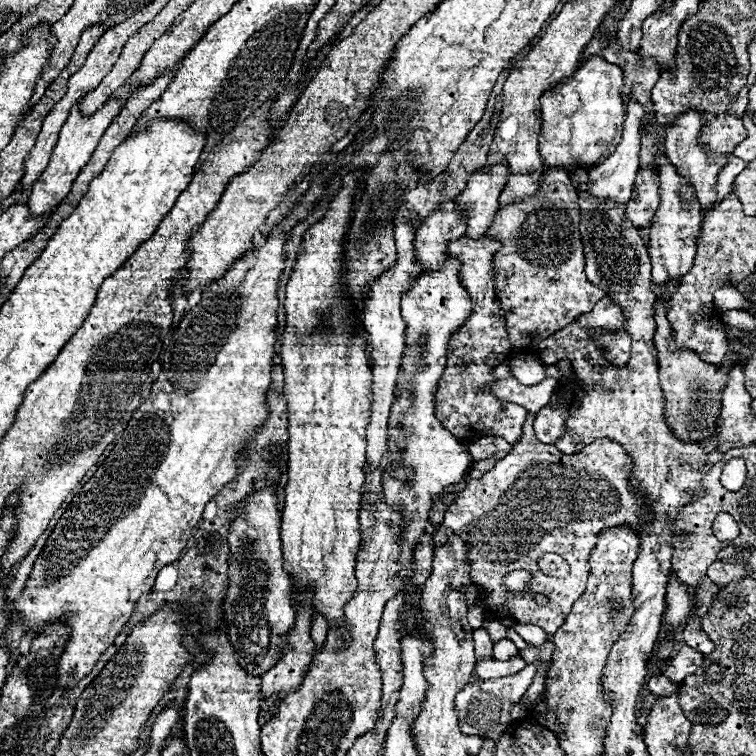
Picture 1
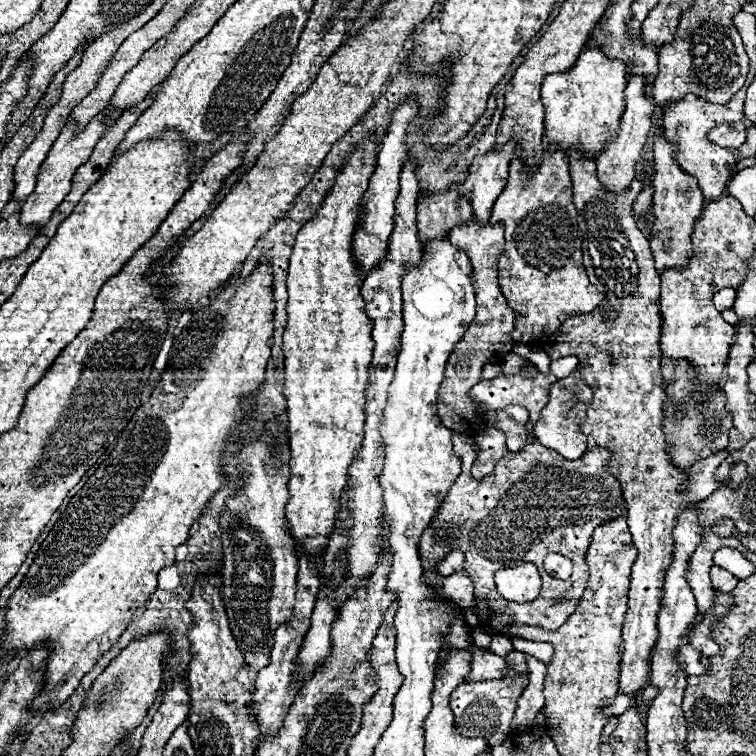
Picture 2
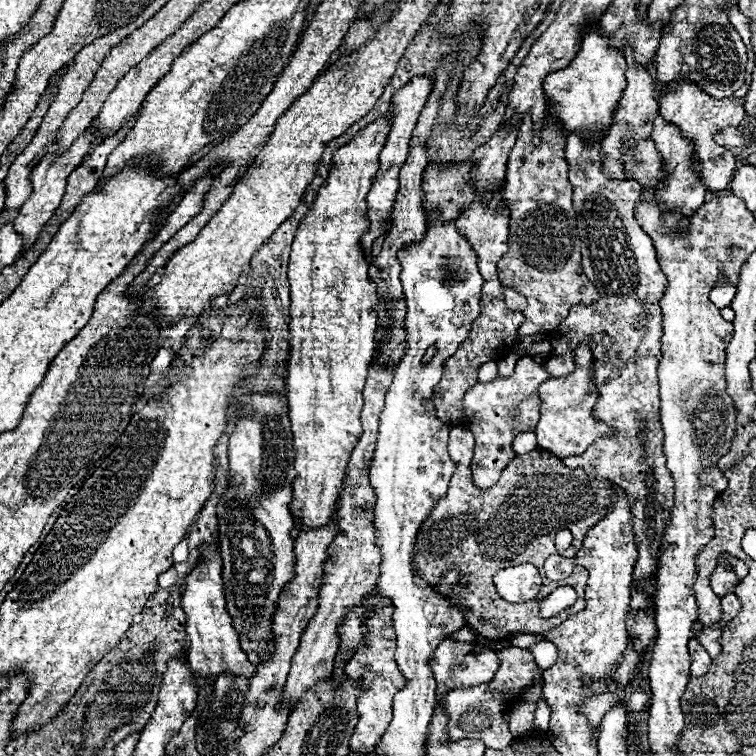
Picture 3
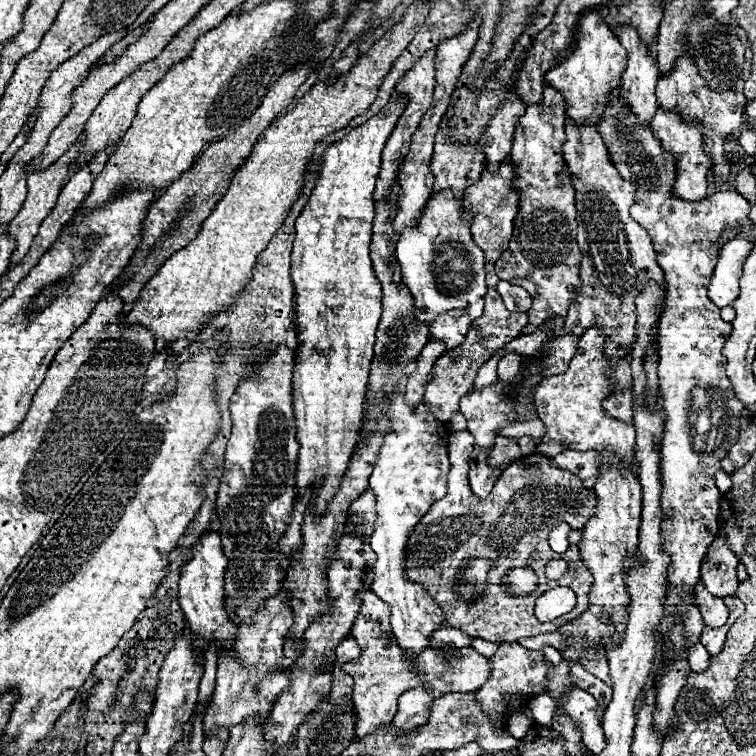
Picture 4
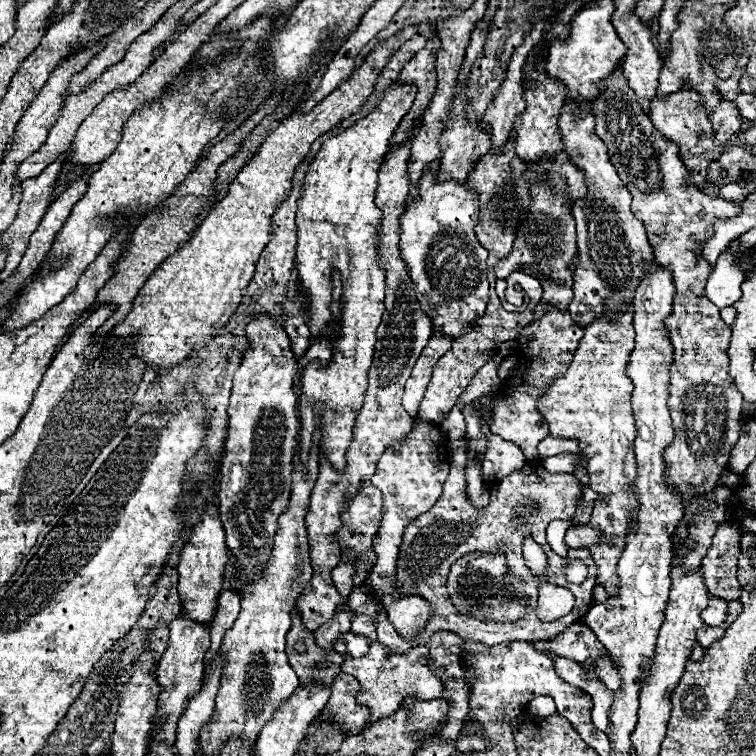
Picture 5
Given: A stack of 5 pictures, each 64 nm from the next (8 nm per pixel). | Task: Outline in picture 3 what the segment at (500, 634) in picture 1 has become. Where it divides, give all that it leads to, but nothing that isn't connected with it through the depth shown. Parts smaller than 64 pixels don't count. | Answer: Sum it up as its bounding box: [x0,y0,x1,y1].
[528,640,556,668]

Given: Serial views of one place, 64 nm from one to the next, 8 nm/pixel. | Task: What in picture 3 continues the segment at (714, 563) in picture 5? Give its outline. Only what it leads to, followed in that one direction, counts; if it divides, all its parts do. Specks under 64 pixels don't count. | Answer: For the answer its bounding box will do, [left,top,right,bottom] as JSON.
[710,566,738,596]

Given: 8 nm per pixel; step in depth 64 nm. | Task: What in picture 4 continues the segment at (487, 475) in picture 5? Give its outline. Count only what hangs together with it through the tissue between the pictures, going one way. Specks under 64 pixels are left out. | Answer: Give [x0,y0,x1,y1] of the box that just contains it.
[490,438,522,468]

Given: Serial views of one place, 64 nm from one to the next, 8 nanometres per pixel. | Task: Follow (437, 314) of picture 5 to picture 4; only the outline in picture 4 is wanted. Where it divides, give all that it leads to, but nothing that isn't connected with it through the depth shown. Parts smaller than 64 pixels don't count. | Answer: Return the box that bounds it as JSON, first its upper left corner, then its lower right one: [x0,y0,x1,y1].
[396,190,486,354]

